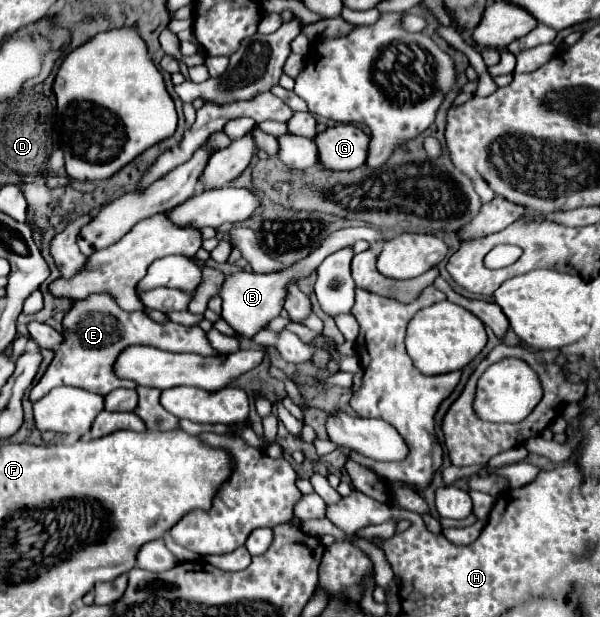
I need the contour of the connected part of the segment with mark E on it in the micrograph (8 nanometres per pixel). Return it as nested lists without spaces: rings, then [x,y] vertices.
[[[90,295],[82,301],[74,301],[72,309],[64,317],[64,341],[54,353],[50,367],[38,385],[30,391],[30,401],[42,399],[50,389],[70,385],[98,395],[108,395],[118,387],[136,389],[134,381],[118,379],[114,373],[114,361],[128,345],[152,345],[156,349],[172,349],[178,353],[218,355],[200,327],[182,327],[170,321],[156,323],[146,313],[126,313],[108,295]]]

